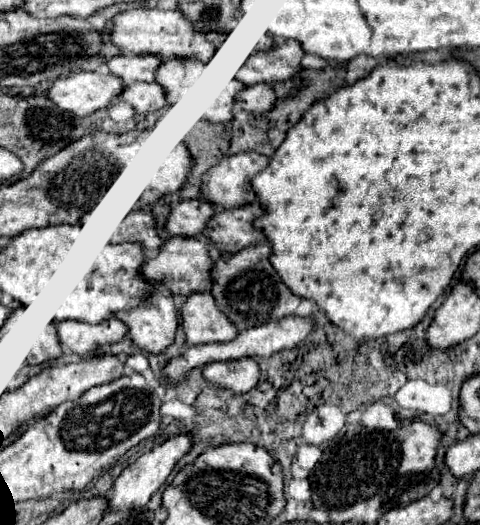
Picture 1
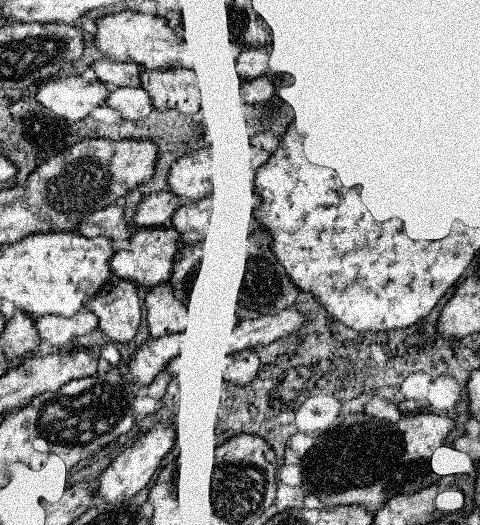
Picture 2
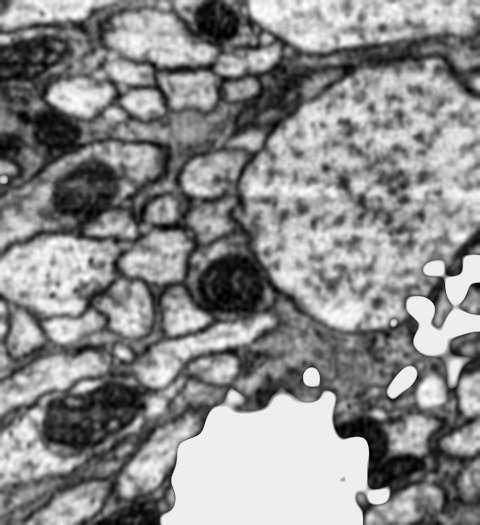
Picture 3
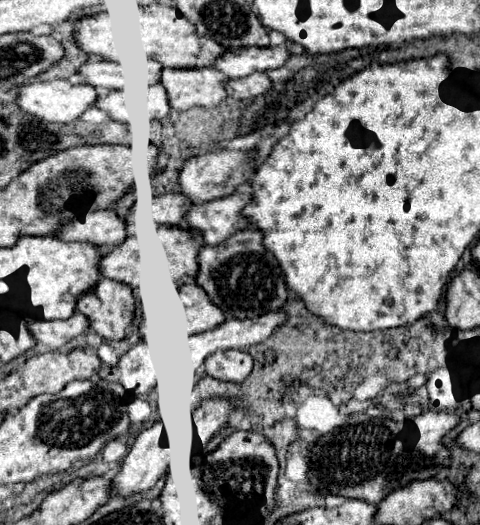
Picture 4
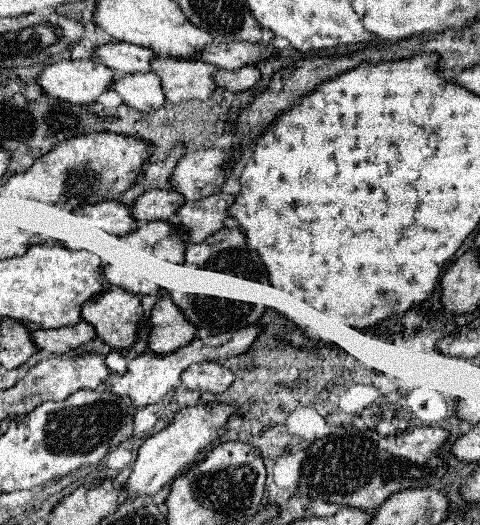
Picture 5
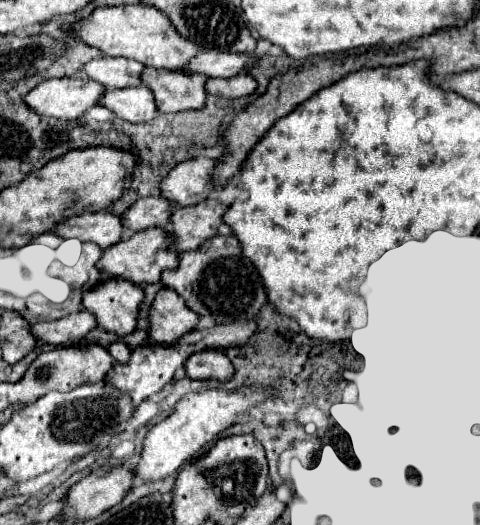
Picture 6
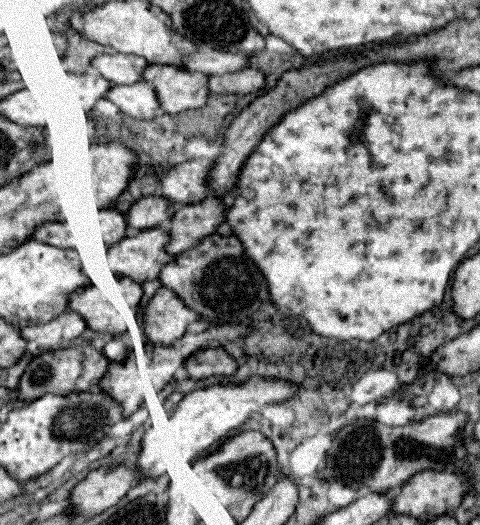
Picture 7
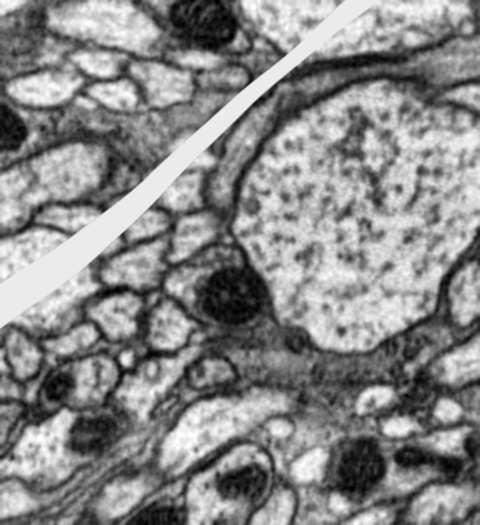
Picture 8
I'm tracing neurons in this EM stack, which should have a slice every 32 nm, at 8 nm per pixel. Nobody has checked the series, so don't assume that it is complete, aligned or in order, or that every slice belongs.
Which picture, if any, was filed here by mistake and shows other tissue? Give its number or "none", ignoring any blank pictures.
none

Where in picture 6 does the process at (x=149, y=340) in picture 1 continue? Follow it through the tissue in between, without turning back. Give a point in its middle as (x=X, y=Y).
(x=115, y=304)

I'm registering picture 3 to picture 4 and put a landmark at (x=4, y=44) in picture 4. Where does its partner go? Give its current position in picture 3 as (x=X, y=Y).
(x=25, y=40)

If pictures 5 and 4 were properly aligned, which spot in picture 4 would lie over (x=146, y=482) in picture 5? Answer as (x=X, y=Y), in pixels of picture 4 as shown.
(x=142, y=475)

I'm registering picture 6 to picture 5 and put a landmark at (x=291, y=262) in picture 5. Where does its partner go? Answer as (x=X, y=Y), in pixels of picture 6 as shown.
(x=288, y=269)

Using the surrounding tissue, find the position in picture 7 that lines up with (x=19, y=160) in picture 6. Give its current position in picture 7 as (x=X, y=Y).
(x=1, y=167)

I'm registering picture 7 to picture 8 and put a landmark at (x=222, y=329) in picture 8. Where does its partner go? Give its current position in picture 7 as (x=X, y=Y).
(x=217, y=319)

